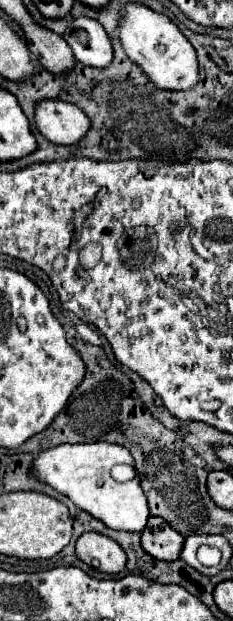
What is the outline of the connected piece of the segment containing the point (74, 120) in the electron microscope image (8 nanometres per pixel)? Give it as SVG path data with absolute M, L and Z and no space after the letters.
M43 100L35 110L35 124L53 144L77 144L91 128L91 120L75 104Z

